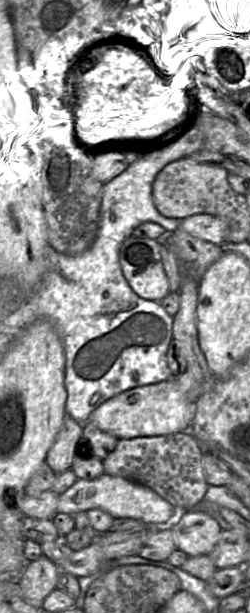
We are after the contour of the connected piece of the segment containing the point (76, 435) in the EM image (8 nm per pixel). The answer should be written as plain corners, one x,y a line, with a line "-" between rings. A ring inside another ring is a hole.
65,414
63,424
52,446
49,448
45,463
56,473
62,473
71,468
76,455
77,445
82,440
83,426
68,414

